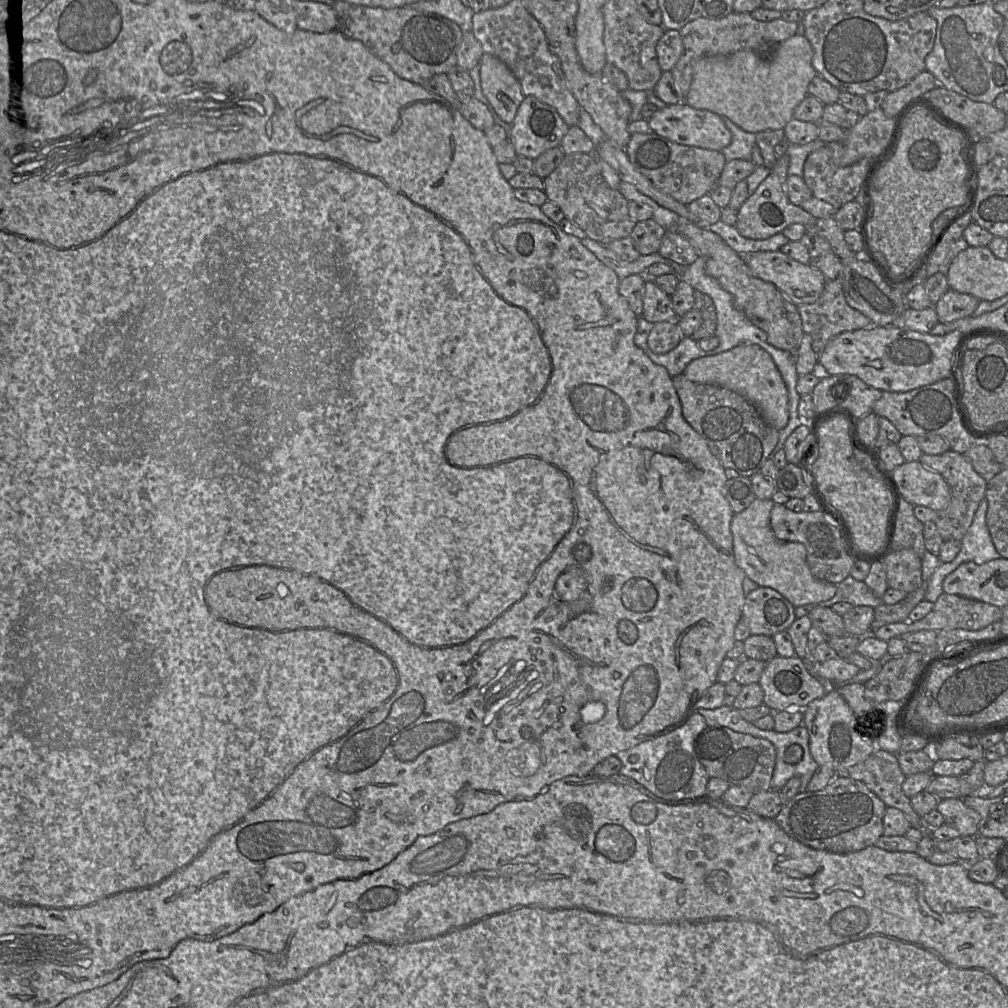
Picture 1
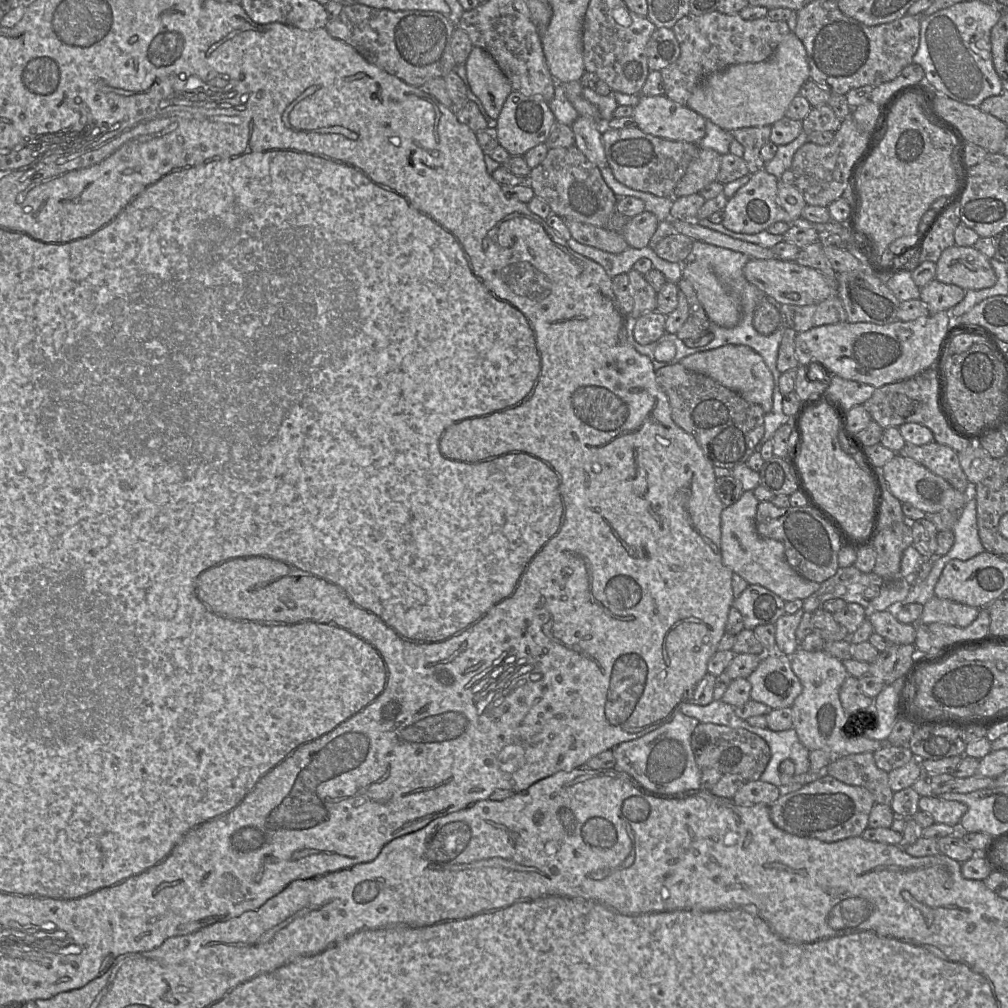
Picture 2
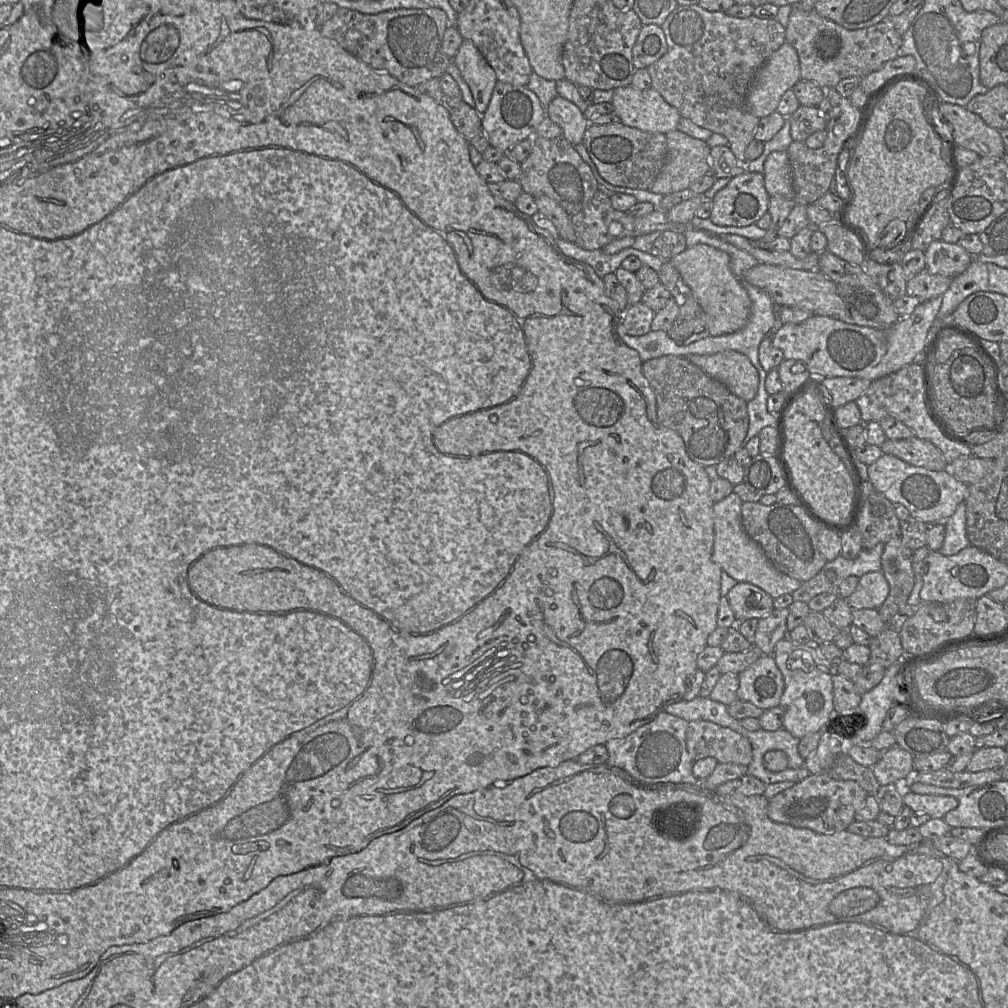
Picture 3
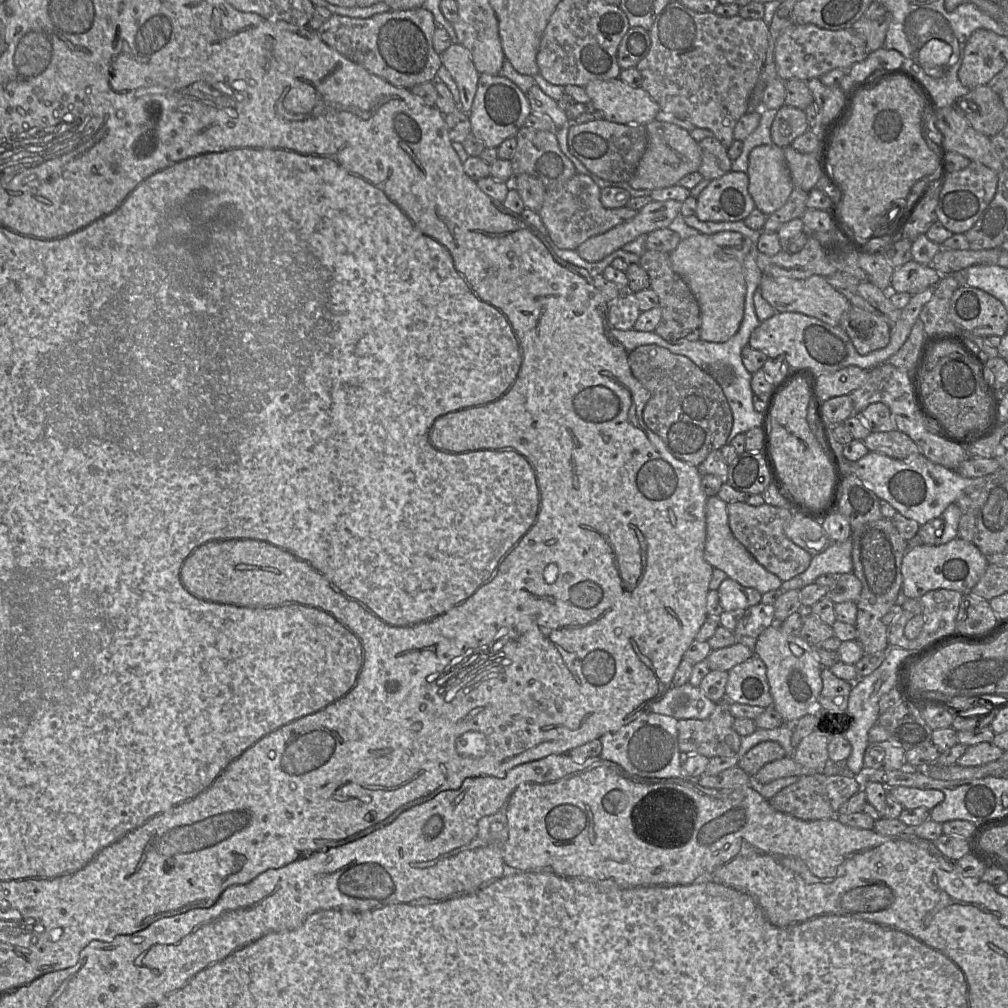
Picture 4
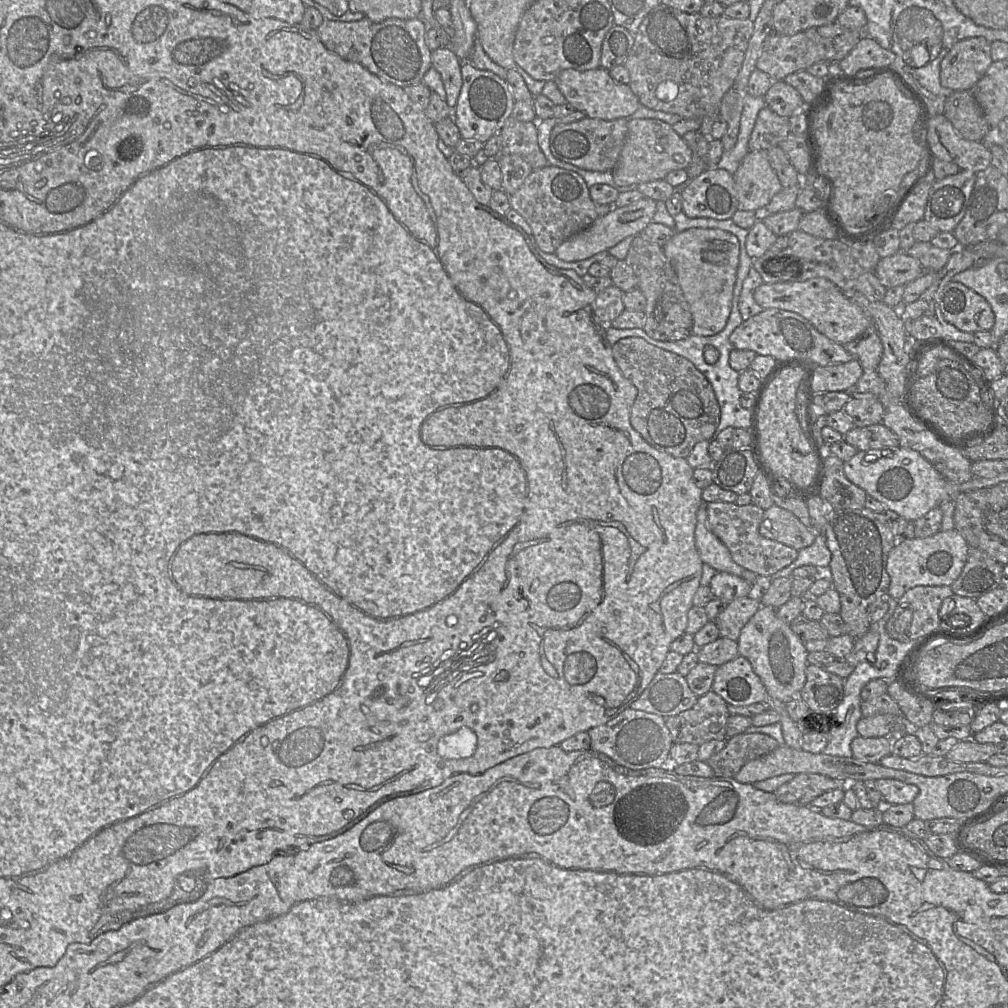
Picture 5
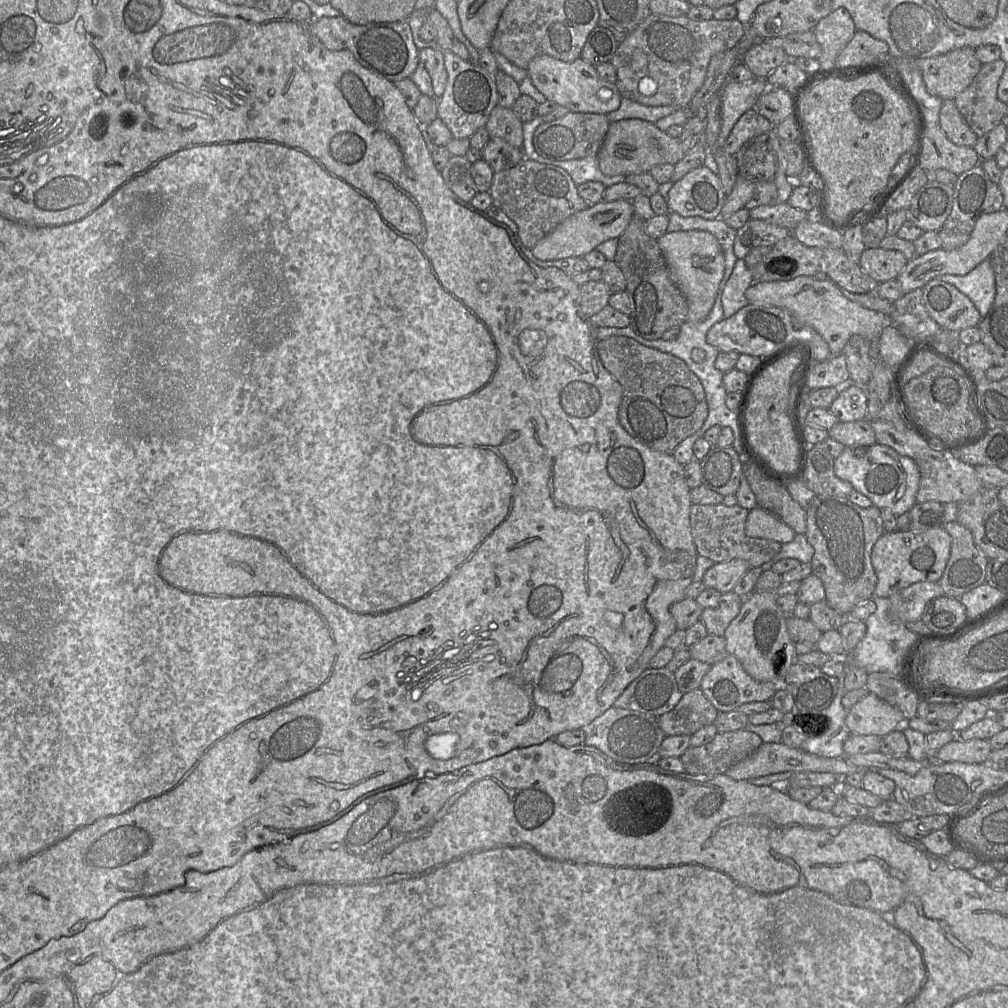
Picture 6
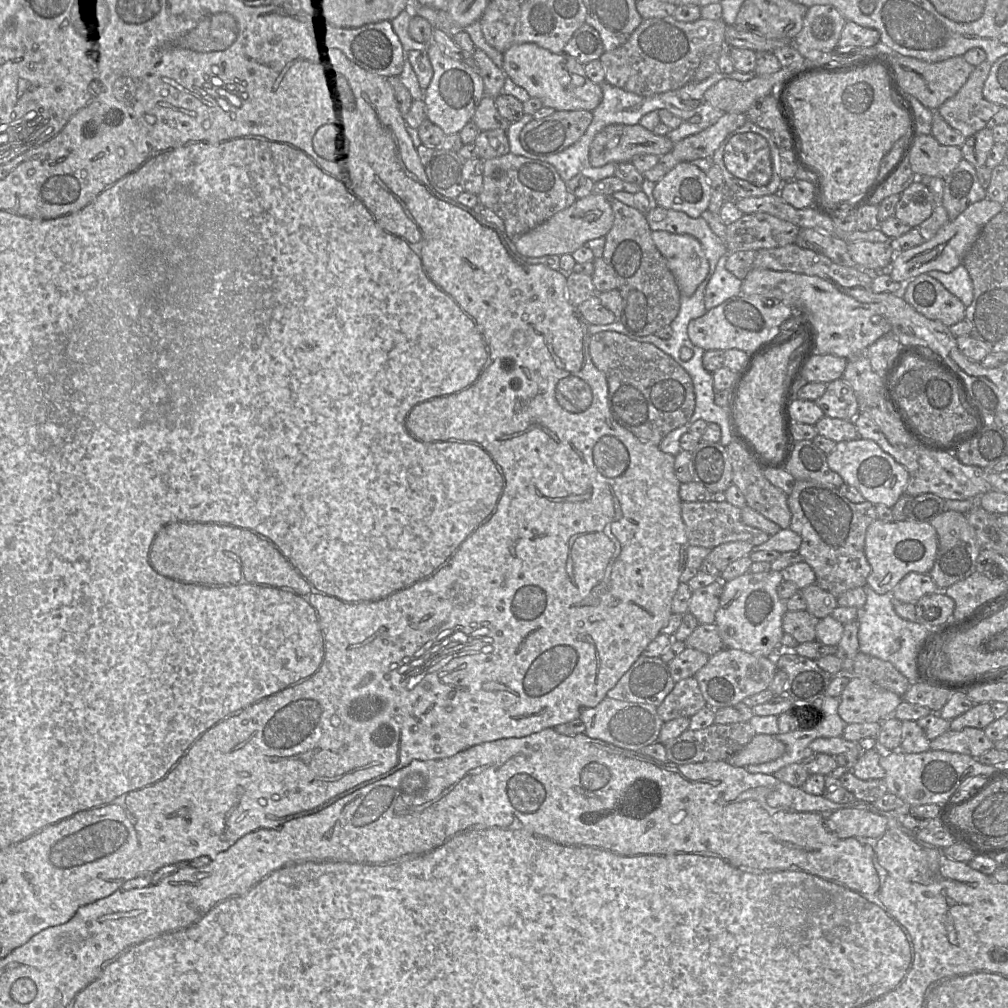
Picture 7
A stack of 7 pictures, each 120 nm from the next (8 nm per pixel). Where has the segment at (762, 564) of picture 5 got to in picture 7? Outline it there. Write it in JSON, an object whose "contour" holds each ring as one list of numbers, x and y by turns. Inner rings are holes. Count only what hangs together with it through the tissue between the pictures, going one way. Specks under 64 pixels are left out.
{"contour":[[682,502,681,516,689,545,700,546,712,550,729,542,744,541,757,546,768,541,770,536,742,523,741,509,728,502]]}

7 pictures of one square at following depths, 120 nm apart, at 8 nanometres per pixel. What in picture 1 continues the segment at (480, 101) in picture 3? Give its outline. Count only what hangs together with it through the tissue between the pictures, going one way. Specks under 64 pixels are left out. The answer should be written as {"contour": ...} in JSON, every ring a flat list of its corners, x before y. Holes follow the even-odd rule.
{"contour":[[490,54,482,55,478,67,484,96,497,115,511,124,525,98,520,82,502,61]]}

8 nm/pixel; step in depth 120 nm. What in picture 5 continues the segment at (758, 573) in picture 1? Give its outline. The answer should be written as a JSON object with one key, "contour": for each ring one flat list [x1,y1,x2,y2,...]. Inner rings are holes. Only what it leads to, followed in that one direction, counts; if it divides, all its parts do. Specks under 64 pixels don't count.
{"contour":[[702,503,700,505,695,528,695,544,702,562,716,571,727,572,746,580,750,584,754,583,758,575,735,563,729,549,709,530,707,504]]}

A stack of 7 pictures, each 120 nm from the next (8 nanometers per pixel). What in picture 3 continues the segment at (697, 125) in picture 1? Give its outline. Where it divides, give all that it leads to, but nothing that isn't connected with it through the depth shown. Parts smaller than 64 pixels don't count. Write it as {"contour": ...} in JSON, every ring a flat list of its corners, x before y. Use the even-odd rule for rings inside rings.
{"contour":[[634,86,616,88,613,90,611,104,613,114,617,116,620,123,645,132,666,134,678,130,678,123,682,118,678,110,667,103,653,88,644,90]]}

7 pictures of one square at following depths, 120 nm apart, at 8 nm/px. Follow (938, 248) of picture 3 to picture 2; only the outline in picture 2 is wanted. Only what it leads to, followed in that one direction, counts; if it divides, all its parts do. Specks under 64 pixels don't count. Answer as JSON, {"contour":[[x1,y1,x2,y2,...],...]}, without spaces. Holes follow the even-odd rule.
{"contour":[[956,245,946,248,936,262,936,279,964,290,990,288,997,282,990,258,973,246]]}

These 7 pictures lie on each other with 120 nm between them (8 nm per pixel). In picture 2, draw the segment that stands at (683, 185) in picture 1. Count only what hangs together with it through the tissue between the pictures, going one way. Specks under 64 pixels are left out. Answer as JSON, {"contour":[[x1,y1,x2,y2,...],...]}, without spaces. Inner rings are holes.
{"contour":[[638,127,602,128,606,161,615,179,638,191,674,198,674,190,689,164,697,157,698,144,673,141,644,133]]}

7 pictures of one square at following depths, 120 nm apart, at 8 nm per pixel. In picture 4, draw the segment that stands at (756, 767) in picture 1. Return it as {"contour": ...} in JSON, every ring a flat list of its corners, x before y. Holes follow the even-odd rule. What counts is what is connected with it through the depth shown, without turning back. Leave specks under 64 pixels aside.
{"contour":[[727,700,716,703,713,713,706,719,679,719,679,750,683,755,701,754,708,758,736,756,741,736,733,728,734,719]]}

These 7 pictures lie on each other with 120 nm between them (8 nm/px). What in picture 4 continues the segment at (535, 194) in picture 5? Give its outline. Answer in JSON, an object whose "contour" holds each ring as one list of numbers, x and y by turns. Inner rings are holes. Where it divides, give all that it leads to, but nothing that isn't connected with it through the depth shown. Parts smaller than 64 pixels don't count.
{"contour":[[576,174,566,182,547,186,538,215,546,228,553,249,576,250,587,239,605,233,631,220,637,213,626,207,607,209,600,200,601,188,588,176]]}

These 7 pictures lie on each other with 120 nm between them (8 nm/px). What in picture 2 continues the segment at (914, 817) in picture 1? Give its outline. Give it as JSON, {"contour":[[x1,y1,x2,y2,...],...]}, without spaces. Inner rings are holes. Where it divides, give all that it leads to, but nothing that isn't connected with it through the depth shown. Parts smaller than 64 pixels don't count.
{"contour":[[871,752,834,757,825,774,845,784,865,787,876,803,890,805,892,802,894,791,889,785,888,773,877,767]]}

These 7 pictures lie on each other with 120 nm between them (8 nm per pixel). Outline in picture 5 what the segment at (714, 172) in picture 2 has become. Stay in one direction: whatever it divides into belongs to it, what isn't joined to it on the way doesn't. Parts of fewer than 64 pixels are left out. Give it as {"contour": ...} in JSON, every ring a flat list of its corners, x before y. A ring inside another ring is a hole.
{"contour":[[630,119,623,148,611,174,620,186,664,180,671,171,686,170,692,158,692,150,672,125,658,119]]}

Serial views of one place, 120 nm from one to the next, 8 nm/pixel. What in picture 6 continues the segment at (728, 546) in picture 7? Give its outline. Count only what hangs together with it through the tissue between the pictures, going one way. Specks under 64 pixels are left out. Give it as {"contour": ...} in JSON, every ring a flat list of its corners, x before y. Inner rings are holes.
{"contour":[[741,559,714,563,705,573,703,583,721,594,733,591,737,582,750,569,749,564]]}

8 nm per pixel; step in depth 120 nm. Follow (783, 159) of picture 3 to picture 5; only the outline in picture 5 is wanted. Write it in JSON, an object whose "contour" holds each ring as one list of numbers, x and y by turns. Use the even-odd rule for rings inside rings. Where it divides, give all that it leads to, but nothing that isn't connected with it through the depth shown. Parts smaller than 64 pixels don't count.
{"contour":[[766,150,749,151,733,174,739,210,756,211,781,190]]}

